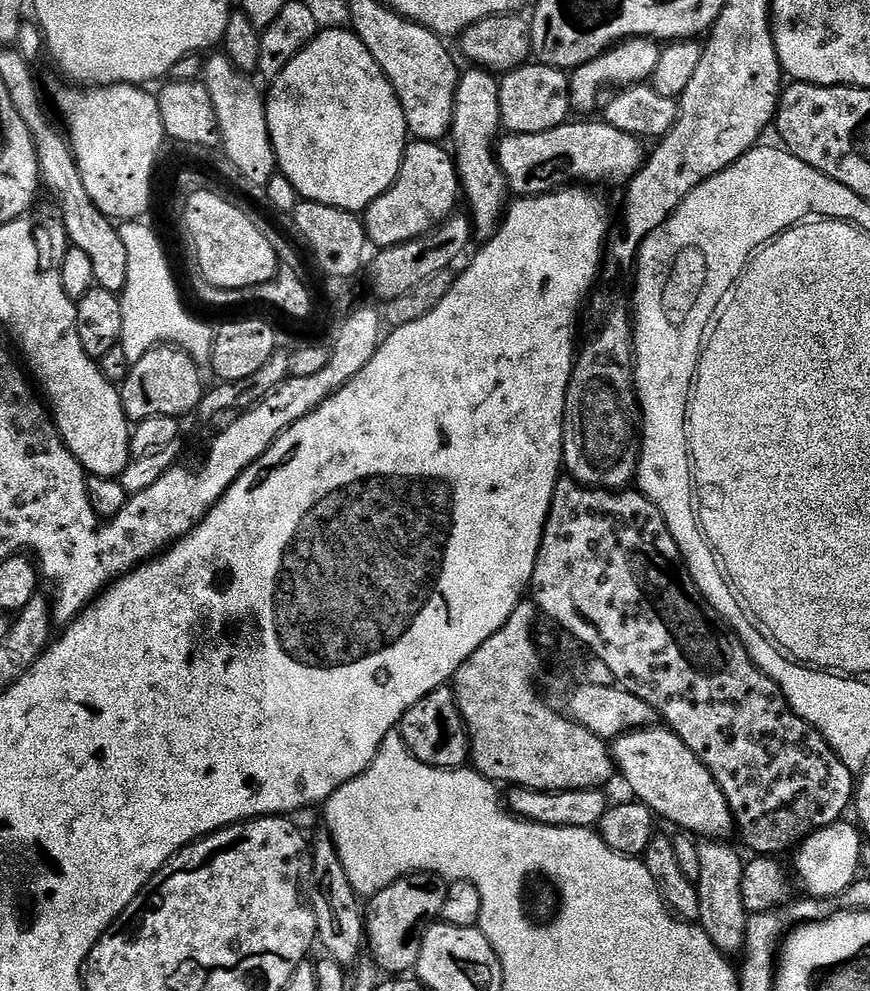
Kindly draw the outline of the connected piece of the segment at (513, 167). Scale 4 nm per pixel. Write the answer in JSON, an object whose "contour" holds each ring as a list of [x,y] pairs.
{"contour":[[[588,120],[585,124],[565,122],[542,134],[508,134],[497,143],[496,158],[517,197],[546,196],[577,182],[620,184],[632,179],[646,159],[646,144],[614,126]]]}

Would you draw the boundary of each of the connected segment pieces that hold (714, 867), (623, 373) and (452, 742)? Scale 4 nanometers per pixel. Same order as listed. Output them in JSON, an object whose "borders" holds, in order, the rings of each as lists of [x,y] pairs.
{"borders":[[[[706,840],[698,844],[698,850],[700,878],[696,883],[696,890],[700,902],[699,927],[721,953],[727,956],[739,955],[744,948],[749,918],[741,892],[745,861],[726,842]]],[[[624,312],[607,313],[608,321],[600,328],[600,333],[589,342],[583,345],[582,351],[577,355],[572,365],[572,377],[568,383],[568,393],[566,394],[566,406],[564,407],[564,463],[567,475],[578,484],[583,484],[585,488],[606,488],[609,490],[624,490],[628,484],[637,479],[640,467],[640,441],[642,439],[642,429],[644,426],[644,416],[640,412],[640,400],[636,397],[636,369],[634,367],[634,320],[631,315]]],[[[451,687],[436,688],[422,698],[400,720],[398,729],[409,752],[428,767],[463,769],[470,760],[468,731],[456,705],[456,693]]]]}

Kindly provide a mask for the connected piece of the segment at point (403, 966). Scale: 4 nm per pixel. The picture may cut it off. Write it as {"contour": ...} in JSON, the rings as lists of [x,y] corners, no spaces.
{"contour":[[[426,872],[414,873],[394,881],[366,904],[366,948],[377,969],[384,974],[408,974],[418,962],[422,938],[433,923],[440,920],[442,902],[446,902],[448,884]]]}

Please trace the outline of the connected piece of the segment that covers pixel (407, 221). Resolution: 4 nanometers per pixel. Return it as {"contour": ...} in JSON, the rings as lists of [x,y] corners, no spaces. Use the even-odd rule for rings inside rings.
{"contour":[[[413,139],[404,149],[402,166],[398,170],[398,178],[389,186],[384,193],[362,213],[364,229],[368,232],[369,241],[377,249],[398,246],[402,242],[416,240],[419,236],[426,235],[427,232],[434,231],[440,224],[444,223],[449,216],[457,211],[456,196],[461,195],[460,173],[456,167],[453,153],[444,149],[443,143],[434,140]]]}

